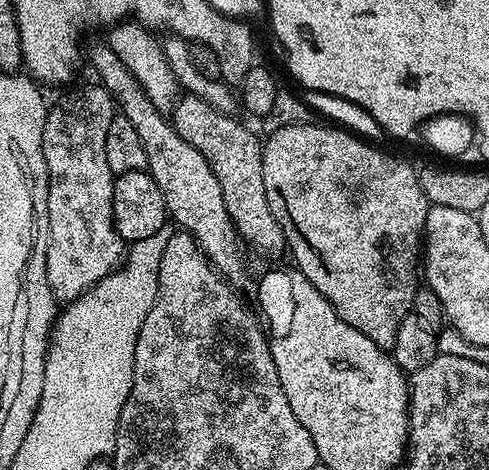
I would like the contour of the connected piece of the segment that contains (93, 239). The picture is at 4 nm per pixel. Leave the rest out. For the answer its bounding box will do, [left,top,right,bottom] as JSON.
[43,83,127,305]

